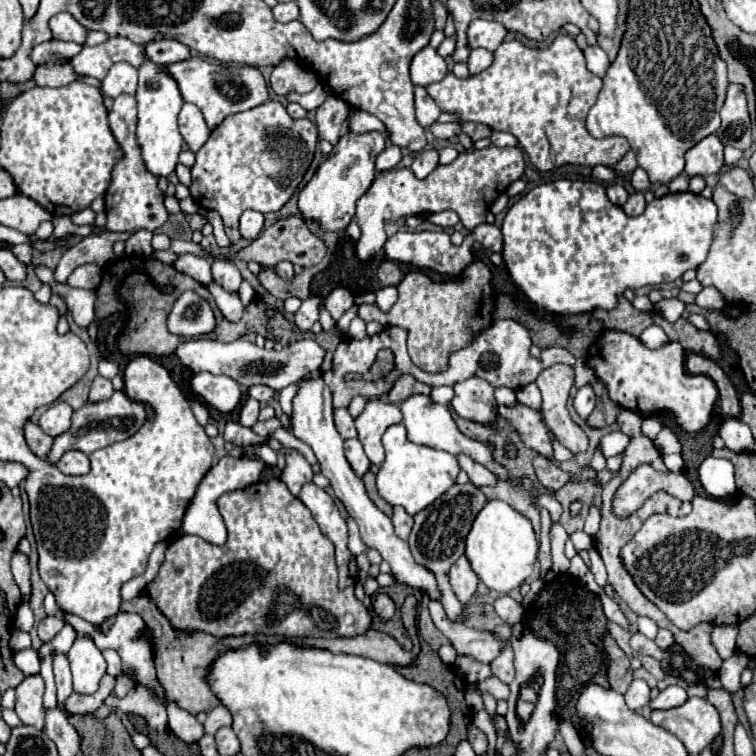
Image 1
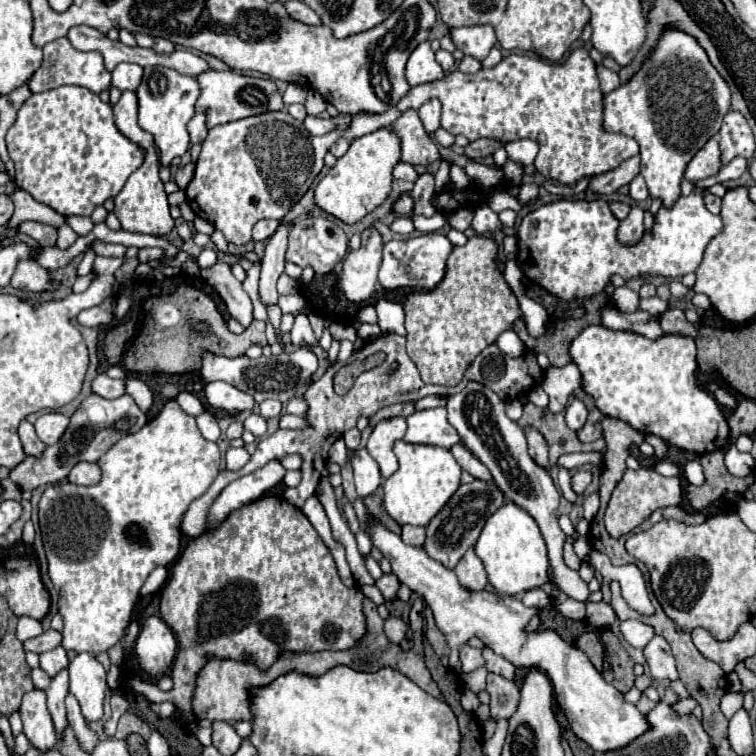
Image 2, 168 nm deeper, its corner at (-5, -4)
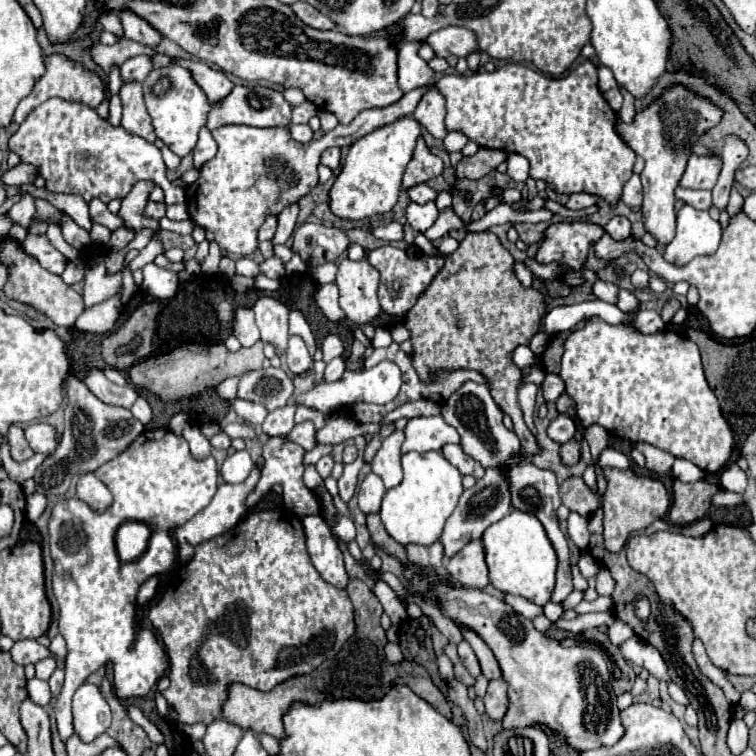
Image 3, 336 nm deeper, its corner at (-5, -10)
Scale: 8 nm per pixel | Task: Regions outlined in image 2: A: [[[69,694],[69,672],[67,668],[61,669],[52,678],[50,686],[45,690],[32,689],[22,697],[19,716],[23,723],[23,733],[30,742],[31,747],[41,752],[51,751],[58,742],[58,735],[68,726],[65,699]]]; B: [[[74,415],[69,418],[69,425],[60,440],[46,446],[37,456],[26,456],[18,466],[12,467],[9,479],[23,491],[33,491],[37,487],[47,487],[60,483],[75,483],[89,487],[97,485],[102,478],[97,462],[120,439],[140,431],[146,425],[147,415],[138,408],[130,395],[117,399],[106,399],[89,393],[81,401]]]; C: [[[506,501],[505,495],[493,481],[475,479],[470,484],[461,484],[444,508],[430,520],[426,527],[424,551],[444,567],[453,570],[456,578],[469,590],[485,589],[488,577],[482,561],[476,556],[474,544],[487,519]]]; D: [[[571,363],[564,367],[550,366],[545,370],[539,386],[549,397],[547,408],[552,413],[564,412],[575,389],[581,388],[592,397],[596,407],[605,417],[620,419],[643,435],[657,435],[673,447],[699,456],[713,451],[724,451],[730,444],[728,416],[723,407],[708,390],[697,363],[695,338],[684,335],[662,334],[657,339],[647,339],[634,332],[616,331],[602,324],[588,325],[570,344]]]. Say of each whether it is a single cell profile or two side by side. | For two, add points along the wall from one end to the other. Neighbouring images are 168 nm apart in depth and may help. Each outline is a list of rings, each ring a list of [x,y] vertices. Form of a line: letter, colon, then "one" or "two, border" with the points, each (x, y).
A: two, border (45, 690), (46, 708), (58, 734)
B: two, border (96, 463), (84, 460), (78, 462), (69, 471), (66, 478), (67, 481)
C: two, border (472, 548), (469, 547), (463, 553), (453, 569)
D: two, border (571, 363), (579, 371), (581, 387)

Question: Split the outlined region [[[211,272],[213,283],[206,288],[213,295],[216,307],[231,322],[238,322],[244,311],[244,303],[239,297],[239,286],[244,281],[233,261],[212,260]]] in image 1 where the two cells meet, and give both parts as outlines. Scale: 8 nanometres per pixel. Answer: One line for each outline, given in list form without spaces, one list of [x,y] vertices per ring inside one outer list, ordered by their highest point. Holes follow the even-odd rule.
[[[212,260],[211,272],[213,282],[221,285],[227,291],[238,292],[241,282],[244,281],[241,277],[239,269],[237,269],[233,261],[228,260]]]
[[[214,282],[207,285],[206,288],[213,295],[216,307],[221,310],[221,313],[223,313],[227,320],[238,322],[241,319],[244,311],[244,303],[241,302],[239,292],[227,291],[227,289]]]

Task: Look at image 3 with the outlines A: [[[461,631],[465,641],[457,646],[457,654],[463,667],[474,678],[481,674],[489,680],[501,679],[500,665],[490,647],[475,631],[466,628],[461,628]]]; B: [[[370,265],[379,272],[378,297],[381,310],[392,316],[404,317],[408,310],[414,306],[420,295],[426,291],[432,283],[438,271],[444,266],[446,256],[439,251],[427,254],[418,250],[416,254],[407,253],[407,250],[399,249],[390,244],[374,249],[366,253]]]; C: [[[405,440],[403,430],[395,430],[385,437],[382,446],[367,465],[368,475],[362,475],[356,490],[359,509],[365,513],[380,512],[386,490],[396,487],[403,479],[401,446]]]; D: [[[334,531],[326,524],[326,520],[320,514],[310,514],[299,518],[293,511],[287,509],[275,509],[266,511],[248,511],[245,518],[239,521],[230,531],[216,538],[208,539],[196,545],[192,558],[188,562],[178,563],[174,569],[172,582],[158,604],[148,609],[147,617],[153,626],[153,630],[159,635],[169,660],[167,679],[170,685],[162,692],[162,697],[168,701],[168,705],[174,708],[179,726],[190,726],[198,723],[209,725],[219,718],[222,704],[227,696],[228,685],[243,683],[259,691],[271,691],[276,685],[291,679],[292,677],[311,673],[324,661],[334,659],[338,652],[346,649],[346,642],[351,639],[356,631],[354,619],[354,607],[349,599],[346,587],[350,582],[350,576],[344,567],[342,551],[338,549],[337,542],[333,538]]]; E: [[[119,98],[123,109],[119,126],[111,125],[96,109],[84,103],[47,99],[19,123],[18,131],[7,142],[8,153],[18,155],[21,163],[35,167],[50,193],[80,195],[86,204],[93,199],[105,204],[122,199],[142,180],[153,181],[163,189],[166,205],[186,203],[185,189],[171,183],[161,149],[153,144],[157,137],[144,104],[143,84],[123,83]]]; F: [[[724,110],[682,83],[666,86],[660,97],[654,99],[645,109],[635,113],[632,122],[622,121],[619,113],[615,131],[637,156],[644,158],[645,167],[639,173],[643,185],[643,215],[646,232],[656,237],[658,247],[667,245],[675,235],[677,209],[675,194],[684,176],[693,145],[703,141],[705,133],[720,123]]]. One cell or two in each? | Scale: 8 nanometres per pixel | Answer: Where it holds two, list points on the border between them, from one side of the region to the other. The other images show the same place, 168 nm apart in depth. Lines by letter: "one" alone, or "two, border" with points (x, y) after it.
A: two, border (465, 639), (475, 654), (481, 674)
B: one
C: two, border (369, 470), (383, 482), (386, 489)
D: two, border (301, 518), (305, 544), (312, 565), (327, 582), (344, 590)
E: two, border (119, 126), (136, 134), (152, 143)
F: one

